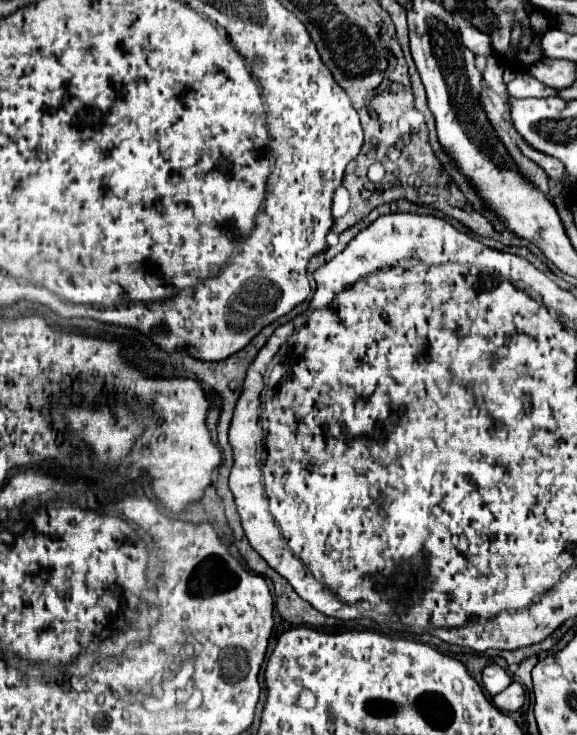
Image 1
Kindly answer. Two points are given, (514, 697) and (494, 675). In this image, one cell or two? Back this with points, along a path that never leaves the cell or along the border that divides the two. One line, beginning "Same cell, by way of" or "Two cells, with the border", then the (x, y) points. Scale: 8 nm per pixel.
Two cells, with the border (490, 698), (494, 697), (497, 693), (502, 692), (502, 690), (505, 690), (514, 680)

